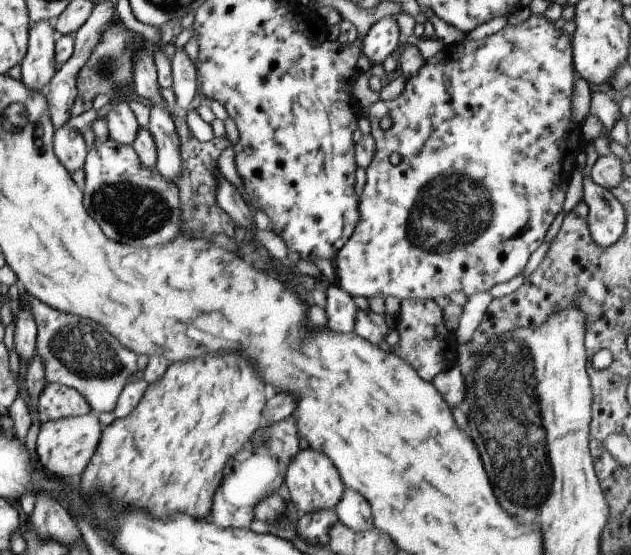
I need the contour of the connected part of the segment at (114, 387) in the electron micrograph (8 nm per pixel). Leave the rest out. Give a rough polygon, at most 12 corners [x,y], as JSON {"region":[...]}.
{"region":[[22,290],[45,385],[111,412],[137,355]]}

